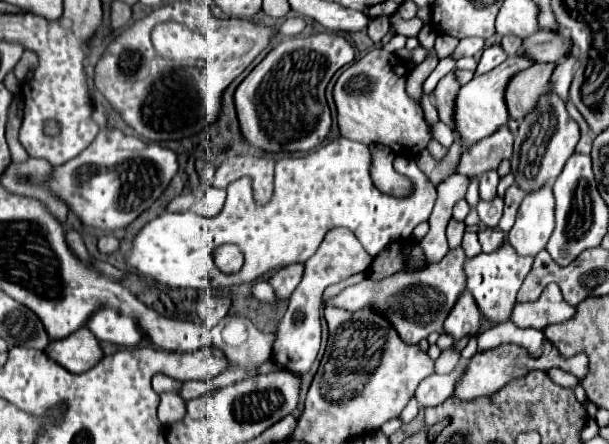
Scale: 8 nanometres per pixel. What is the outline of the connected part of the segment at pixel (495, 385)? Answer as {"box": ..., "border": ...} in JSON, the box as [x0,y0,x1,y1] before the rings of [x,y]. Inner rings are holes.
{"box":[455,341,587,401],"border":[[[549,341],[543,343],[543,353],[541,357],[531,357],[531,353],[519,345],[499,345],[495,349],[489,349],[489,351],[481,351],[477,353],[471,361],[469,361],[469,367],[465,371],[465,377],[459,381],[457,389],[455,389],[455,395],[463,401],[471,401],[475,397],[481,397],[481,395],[489,395],[489,393],[495,393],[497,389],[505,387],[509,381],[517,379],[517,377],[525,377],[527,373],[535,371],[535,369],[541,369],[541,371],[547,371],[551,367],[561,367],[569,373],[573,373],[575,377],[583,379],[585,373],[587,373],[587,357],[585,353],[579,353],[575,357],[563,357],[561,353],[557,353],[557,347]]]}

